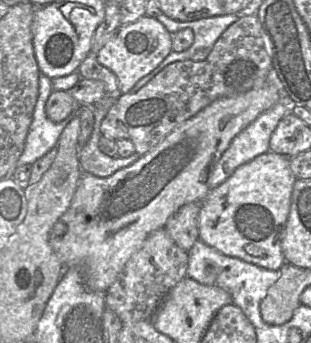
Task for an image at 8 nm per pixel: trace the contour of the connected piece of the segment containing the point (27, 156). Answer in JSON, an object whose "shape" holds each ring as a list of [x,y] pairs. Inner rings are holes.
{"shape":[[[40,72],[38,98],[34,107],[24,150],[18,159],[17,166],[24,164],[32,165],[37,159],[53,147],[56,147],[65,126],[77,116],[75,112],[72,112],[60,122],[54,122],[47,117],[45,105],[52,90],[54,90],[52,79]]]}

